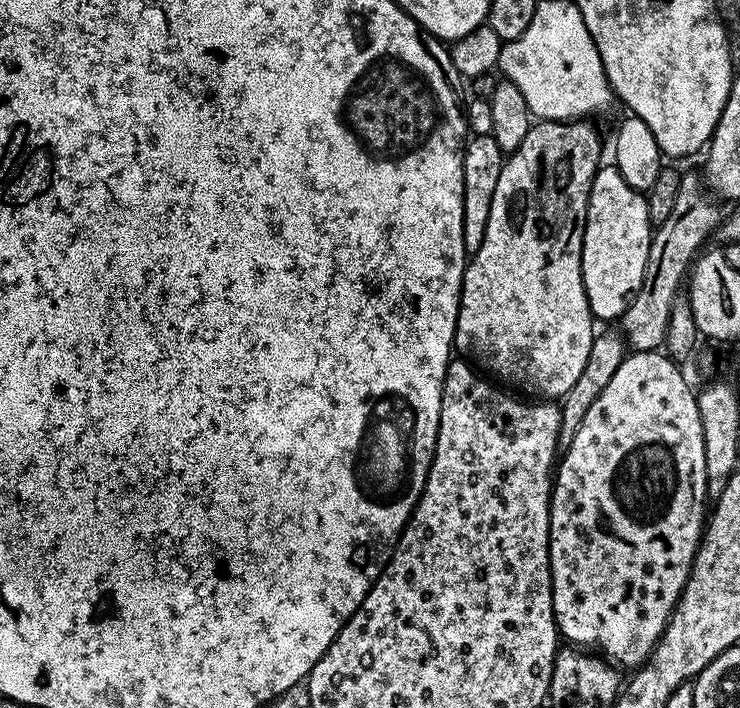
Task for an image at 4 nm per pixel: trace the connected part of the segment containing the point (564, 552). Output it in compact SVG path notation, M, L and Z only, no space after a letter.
M663 351L632 352L625 355L622 366L618 366L614 378L606 385L606 390L598 394L594 406L586 410L578 434L566 445L568 452L564 461L559 461L554 472L552 499L550 507L550 530L548 531L548 565L552 571L552 609L559 635L564 636L569 645L583 646L595 650L601 657L607 658L621 669L635 670L648 661L648 656L660 641L660 635L666 630L672 611L680 601L682 590L688 576L692 573L692 563L696 551L700 549L700 538L706 527L706 508L708 500L706 490L706 454L702 442L702 418L698 414L697 393L692 392L686 377L680 373L681 365Z

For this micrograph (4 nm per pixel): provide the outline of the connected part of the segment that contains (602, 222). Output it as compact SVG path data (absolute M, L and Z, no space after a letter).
M616 167L597 168L590 190L582 246L582 278L590 310L597 321L619 321L630 306L634 294L642 286L642 274L646 270L646 254L650 254L653 231L654 225L648 217L647 199L628 185Z

